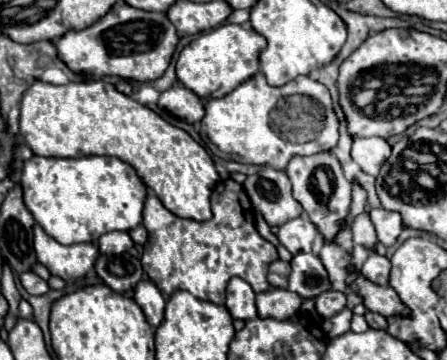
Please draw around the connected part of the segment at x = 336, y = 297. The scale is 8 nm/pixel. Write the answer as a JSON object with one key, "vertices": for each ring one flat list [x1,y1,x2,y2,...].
{"vertices":[[330,290,316,298,316,312,322,318,330,318,330,316,338,314,340,310,344,310,344,306,346,306,346,296,336,290]]}

